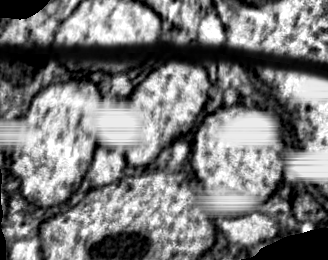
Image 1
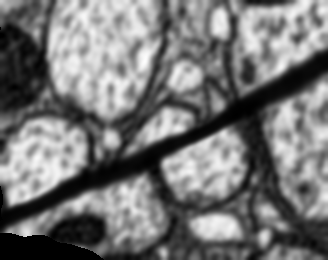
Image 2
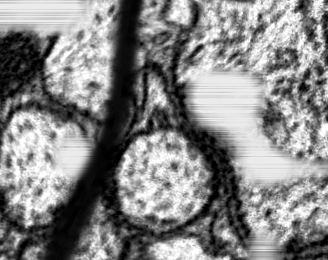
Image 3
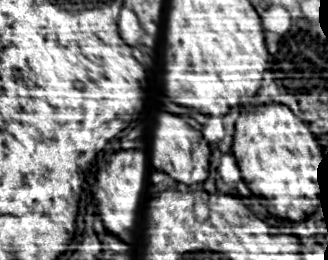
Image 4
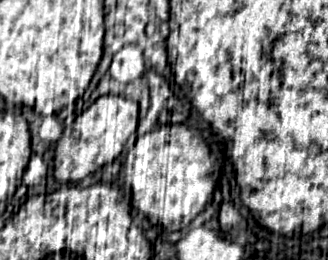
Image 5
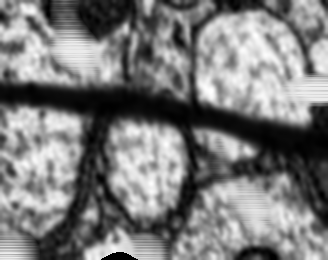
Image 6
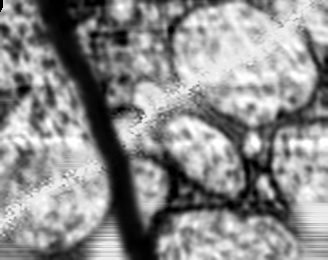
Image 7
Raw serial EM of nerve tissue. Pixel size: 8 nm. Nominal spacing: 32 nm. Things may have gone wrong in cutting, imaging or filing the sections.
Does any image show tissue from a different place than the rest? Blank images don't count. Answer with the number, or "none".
none

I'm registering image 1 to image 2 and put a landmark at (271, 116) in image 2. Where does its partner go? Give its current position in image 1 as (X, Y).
(306, 120)

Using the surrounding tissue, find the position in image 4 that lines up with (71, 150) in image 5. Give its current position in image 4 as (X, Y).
(195, 155)

